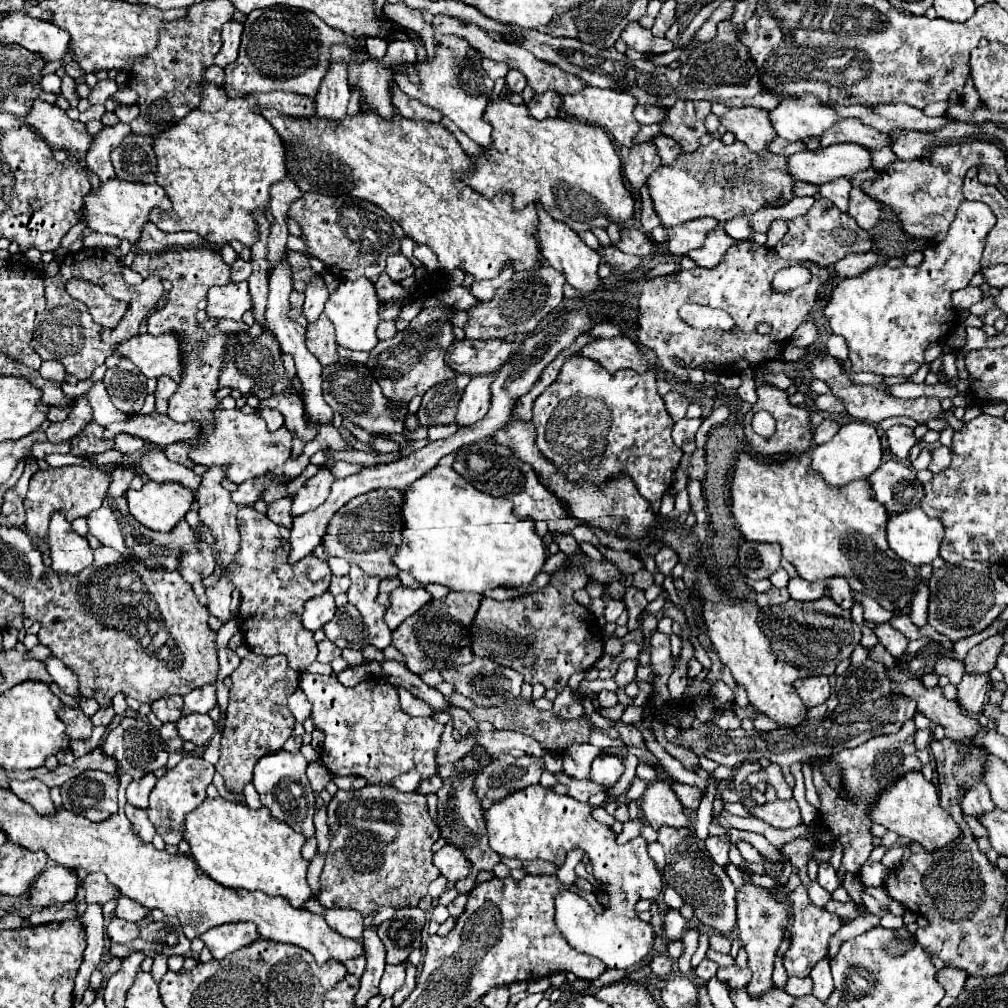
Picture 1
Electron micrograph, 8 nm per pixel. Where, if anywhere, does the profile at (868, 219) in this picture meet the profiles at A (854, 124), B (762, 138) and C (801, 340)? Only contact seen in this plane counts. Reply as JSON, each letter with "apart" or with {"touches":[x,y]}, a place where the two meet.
{"A":"apart","B":"apart","C":"apart"}

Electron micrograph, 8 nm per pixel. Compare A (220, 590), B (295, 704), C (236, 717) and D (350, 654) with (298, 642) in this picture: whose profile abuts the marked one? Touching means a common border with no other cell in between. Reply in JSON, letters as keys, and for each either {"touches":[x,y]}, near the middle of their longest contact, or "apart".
{"A":{"touches":[230,581]},"B":"apart","C":{"touches":[274,655]},"D":"apart"}

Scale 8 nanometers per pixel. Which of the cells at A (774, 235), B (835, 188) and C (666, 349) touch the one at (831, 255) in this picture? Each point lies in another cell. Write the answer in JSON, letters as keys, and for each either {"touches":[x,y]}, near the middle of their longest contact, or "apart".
{"A":{"touches":[783,236]},"B":{"touches":[834,204]},"C":{"touches":[822,266]}}

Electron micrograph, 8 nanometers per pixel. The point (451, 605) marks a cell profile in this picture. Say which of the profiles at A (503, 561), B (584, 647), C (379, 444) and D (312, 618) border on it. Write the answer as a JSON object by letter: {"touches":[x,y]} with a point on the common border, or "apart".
{"A":{"touches":[466,591]},"B":{"touches":[473,622]},"C":"apart","D":"apart"}

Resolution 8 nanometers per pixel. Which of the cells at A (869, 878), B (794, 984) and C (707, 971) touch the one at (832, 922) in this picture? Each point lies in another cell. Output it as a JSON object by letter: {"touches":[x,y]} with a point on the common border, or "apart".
{"A":"apart","B":{"touches":[799,977]},"C":"apart"}

